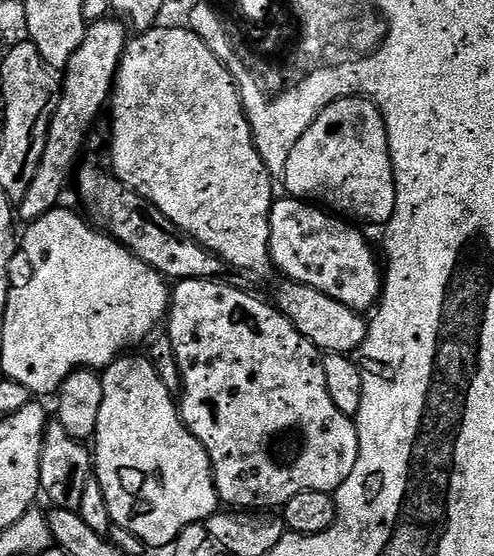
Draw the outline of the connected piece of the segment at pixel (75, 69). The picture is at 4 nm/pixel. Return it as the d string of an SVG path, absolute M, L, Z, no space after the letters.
M120 19L94 21L85 28L82 47L74 51L74 55L68 60L67 69L62 73L62 92L52 115L46 139L46 151L42 151L42 163L38 163L38 171L34 174L34 183L30 183L30 191L26 191L23 200L18 203L18 217L19 220L21 217L24 223L37 221L42 215L46 215L61 204L60 196L73 180L74 170L81 160L79 157L84 149L84 140L87 139L96 116L103 109L105 112L109 104L116 71L120 67L124 48L128 46L129 40L129 30L125 22Z

